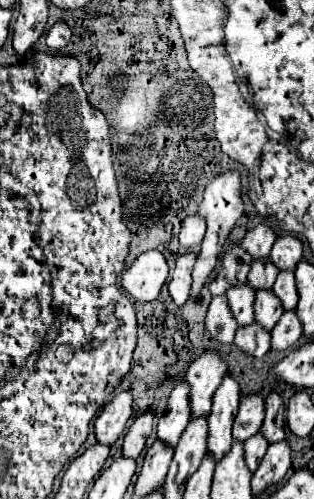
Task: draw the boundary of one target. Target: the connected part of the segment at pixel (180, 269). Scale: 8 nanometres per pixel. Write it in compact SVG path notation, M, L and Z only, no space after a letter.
M183 252L175 262L175 268L171 272L171 282L169 282L169 294L175 306L183 306L189 298L193 264L195 264L195 252Z

